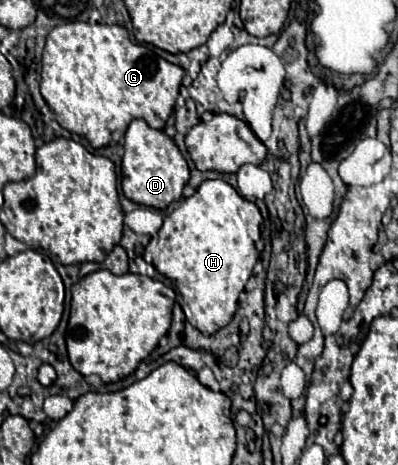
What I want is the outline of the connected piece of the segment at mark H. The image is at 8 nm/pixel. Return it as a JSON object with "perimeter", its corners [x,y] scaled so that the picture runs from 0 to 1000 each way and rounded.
{"perimeter":[[[515,387],[480,426],[460,426],[435,443],[435,452],[420,456],[394,508],[364,531],[359,557],[389,572],[410,594],[435,602],[435,611],[455,628],[455,660],[467,688],[510,718],[540,718],[580,692],[601,632],[611,628],[616,606],[636,589],[636,572],[661,542],[651,495],[656,477],[661,469],[651,447],[636,434],[616,430],[585,400],[575,400],[565,387]]]}

